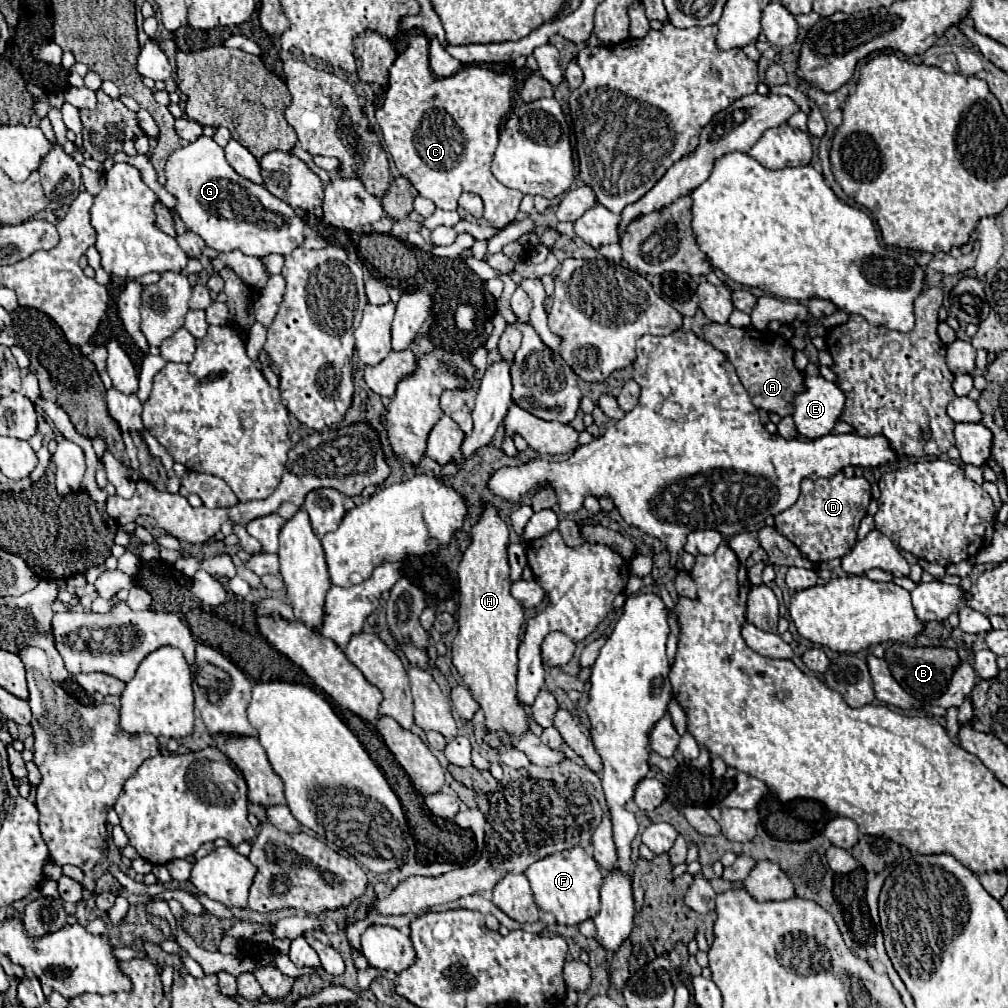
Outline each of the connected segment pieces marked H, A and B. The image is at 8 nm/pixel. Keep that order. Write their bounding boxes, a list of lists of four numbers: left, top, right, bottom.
[[451,504,527,732],[705,324,803,416],[885,644,959,702]]

